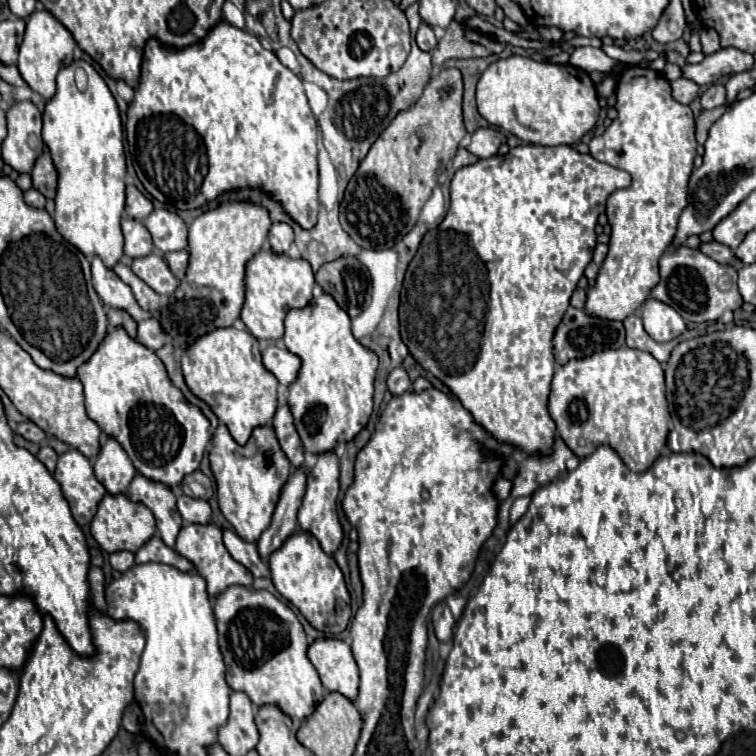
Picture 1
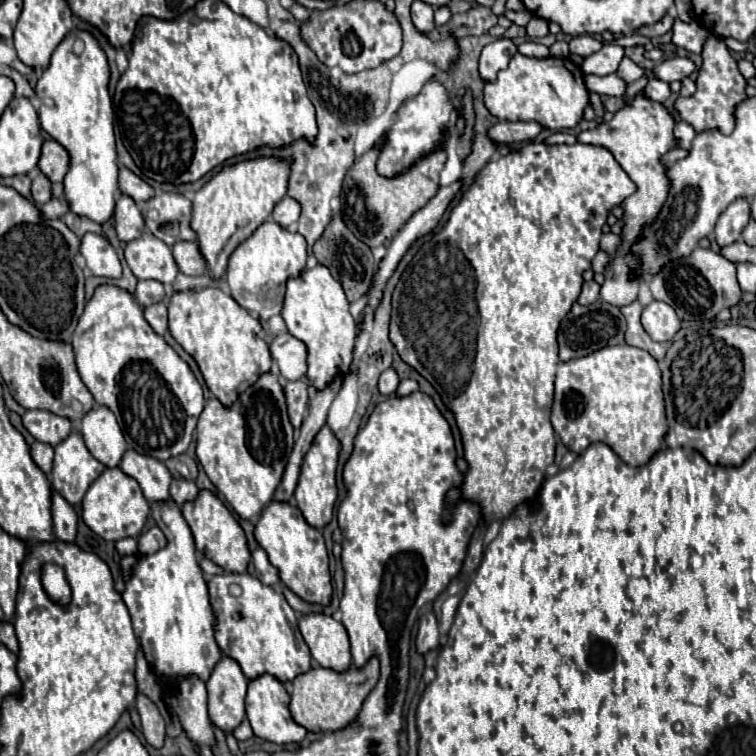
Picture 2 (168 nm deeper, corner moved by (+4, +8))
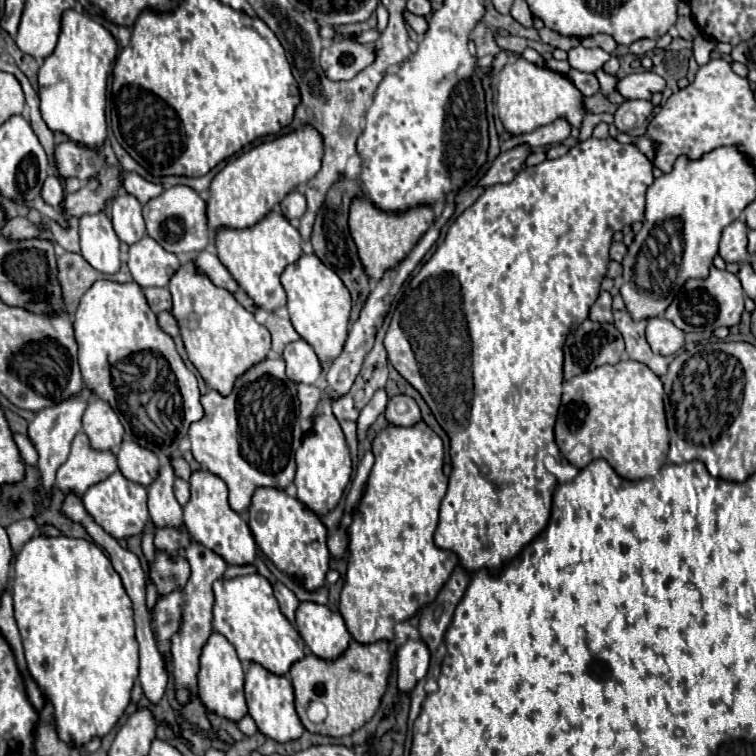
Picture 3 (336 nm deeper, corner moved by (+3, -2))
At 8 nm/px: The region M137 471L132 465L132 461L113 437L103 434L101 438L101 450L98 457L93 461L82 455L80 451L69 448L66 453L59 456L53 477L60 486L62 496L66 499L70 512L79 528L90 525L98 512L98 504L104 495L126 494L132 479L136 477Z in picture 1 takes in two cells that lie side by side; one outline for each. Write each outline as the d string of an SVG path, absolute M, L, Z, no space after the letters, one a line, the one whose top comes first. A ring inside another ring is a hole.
M105 434L101 438L99 455L92 462L94 476L105 487L108 495L126 494L132 479L137 475L126 451L113 437Z
M69 448L59 456L53 477L79 528L90 525L98 504L107 495L105 487L94 476L93 462L80 451Z

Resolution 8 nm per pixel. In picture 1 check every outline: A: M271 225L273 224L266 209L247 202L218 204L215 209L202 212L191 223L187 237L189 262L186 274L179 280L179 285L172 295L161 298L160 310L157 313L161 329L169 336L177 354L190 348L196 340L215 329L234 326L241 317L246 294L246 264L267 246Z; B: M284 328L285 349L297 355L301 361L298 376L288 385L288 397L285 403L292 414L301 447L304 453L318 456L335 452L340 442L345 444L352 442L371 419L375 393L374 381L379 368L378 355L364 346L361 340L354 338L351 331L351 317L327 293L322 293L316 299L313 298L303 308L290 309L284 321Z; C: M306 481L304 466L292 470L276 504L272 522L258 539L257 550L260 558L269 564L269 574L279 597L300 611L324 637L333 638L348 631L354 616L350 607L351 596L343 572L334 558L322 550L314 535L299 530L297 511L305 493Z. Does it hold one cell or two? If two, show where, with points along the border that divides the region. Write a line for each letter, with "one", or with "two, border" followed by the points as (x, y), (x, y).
A: one
B: one
C: two, border (299, 531), (293, 533), (267, 561)

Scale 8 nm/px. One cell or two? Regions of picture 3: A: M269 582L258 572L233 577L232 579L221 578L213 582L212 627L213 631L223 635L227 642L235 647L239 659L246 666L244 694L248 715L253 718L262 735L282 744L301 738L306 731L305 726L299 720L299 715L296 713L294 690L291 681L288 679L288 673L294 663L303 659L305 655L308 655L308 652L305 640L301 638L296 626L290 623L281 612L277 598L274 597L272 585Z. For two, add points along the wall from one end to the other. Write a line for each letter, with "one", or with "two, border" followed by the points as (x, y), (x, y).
A: two, border (246, 666), (250, 662), (257, 662), (272, 673), (287, 676)

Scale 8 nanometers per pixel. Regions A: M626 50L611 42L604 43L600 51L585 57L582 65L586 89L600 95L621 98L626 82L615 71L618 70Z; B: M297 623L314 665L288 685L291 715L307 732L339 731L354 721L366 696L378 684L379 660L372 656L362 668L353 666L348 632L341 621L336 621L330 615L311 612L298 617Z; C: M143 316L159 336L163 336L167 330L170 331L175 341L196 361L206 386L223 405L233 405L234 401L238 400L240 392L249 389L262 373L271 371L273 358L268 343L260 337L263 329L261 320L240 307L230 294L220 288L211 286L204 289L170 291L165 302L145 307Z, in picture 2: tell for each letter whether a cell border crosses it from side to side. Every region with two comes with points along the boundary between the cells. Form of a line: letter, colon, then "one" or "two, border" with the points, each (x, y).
A: two, border (614, 72), (605, 75), (585, 74)
B: two, border (314, 665), (333, 668), (339, 672), (352, 666)
C: two, border (166, 301), (167, 315), (169, 329)

